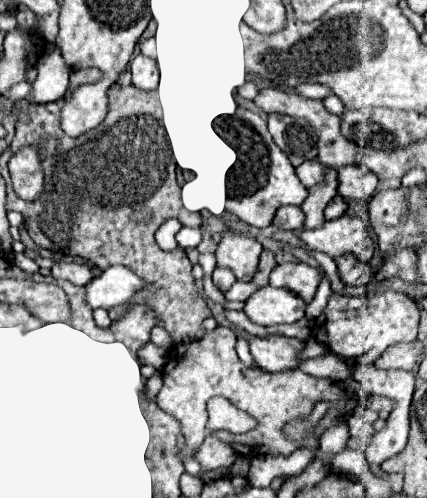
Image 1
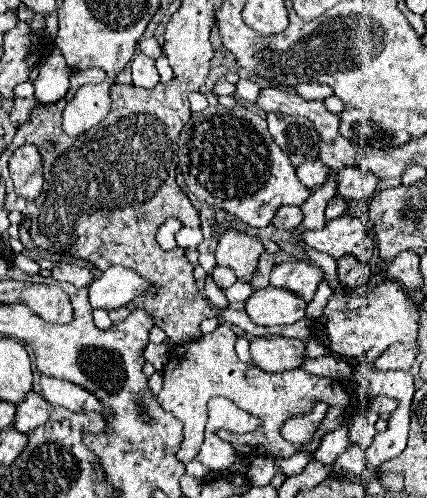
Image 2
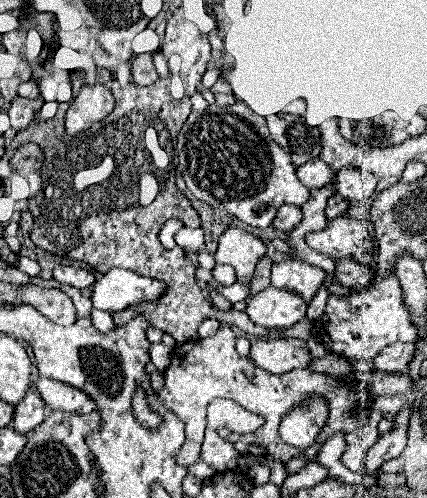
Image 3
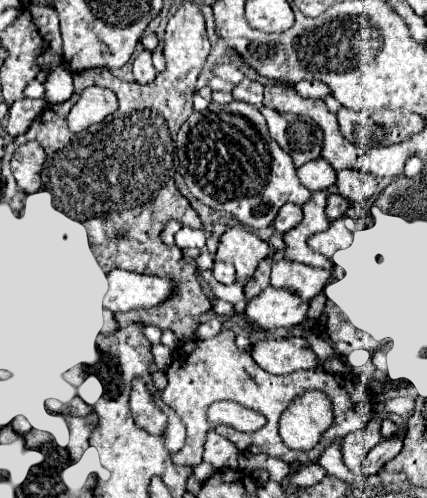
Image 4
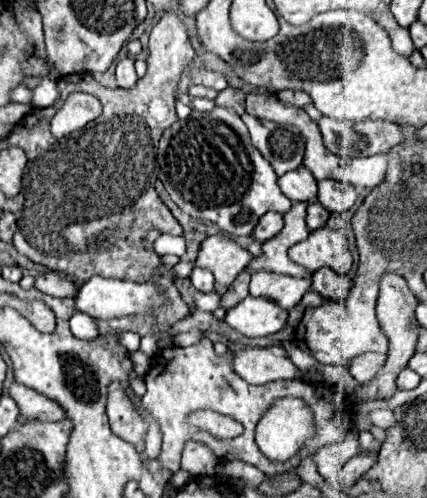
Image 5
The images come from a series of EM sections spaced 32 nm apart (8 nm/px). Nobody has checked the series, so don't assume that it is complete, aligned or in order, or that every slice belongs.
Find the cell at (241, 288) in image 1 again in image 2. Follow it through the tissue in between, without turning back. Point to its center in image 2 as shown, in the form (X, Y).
(241, 291)

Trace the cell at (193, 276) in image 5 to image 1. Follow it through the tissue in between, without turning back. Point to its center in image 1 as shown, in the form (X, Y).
(224, 279)

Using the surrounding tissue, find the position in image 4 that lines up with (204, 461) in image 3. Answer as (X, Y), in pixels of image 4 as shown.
(204, 461)

